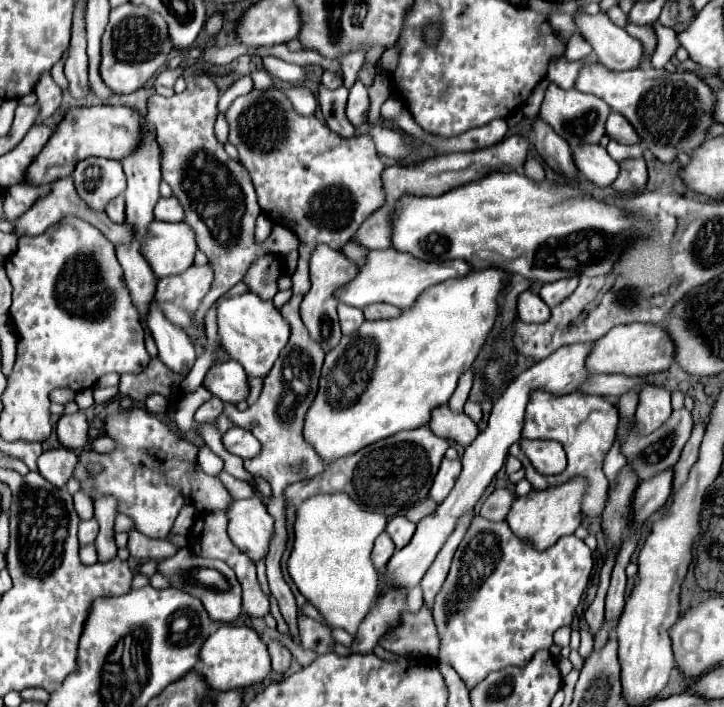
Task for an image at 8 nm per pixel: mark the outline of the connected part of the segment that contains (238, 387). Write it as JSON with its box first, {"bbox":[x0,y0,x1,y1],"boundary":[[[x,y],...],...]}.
{"bbox":[203,360,249,404],"boundary":[[[221,360],[213,364],[203,380],[203,386],[223,402],[233,402],[233,404],[245,400],[245,396],[249,394],[247,376],[241,364],[235,360],[227,360],[227,362]]]}

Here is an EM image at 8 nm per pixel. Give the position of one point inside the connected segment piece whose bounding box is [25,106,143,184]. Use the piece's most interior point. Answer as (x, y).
(113, 132)

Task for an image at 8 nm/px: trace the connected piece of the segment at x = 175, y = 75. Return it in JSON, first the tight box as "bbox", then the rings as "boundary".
{"bbox":[154,67,184,84],"boundary":[[[178,67],[175,69],[165,69],[161,72],[155,79],[154,84],[175,84],[176,79],[178,79],[183,73],[184,68]]]}

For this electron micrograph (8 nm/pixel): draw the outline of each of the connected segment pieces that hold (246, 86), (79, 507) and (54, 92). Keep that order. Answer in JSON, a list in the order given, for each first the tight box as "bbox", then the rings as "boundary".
[{"bbox":[219,76,253,114],"boundary":[[[241,76],[239,80],[235,80],[231,86],[229,86],[229,90],[221,96],[221,100],[219,100],[219,114],[225,114],[227,112],[227,108],[231,106],[231,102],[237,98],[237,96],[241,96],[241,94],[249,94],[253,90],[253,80],[249,78],[249,76]]]},{"bbox":[73,492,93,520],"boundary":[[[77,492],[73,496],[73,502],[75,502],[75,510],[77,510],[81,520],[91,520],[93,518],[93,504],[91,504],[91,498],[85,492]]]},{"bbox":[35,72,61,122],"boundary":[[[43,72],[37,86],[35,86],[35,94],[37,94],[37,104],[41,106],[41,112],[39,112],[39,118],[37,122],[43,122],[45,118],[49,118],[59,106],[61,106],[61,88],[53,82],[51,74],[49,72]]]}]

